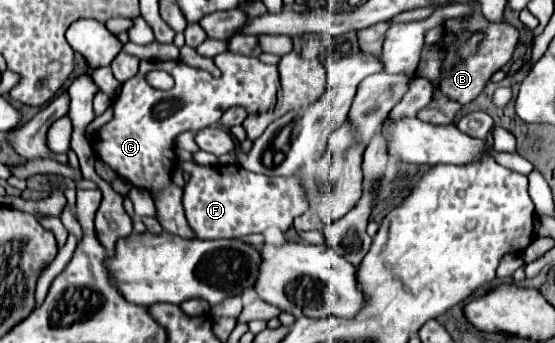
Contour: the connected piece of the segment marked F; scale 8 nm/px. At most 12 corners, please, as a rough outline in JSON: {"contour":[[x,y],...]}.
{"contour":[[180,159],[198,239],[288,231],[308,211],[298,177]]}

